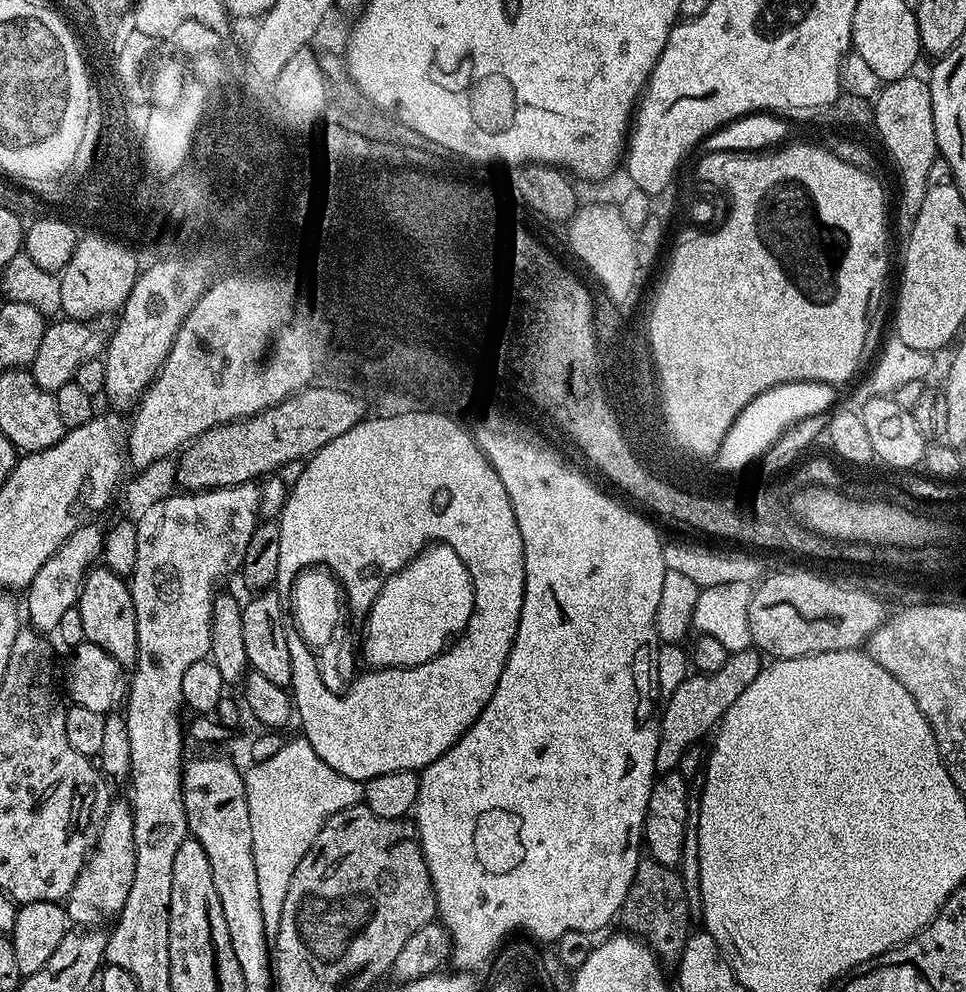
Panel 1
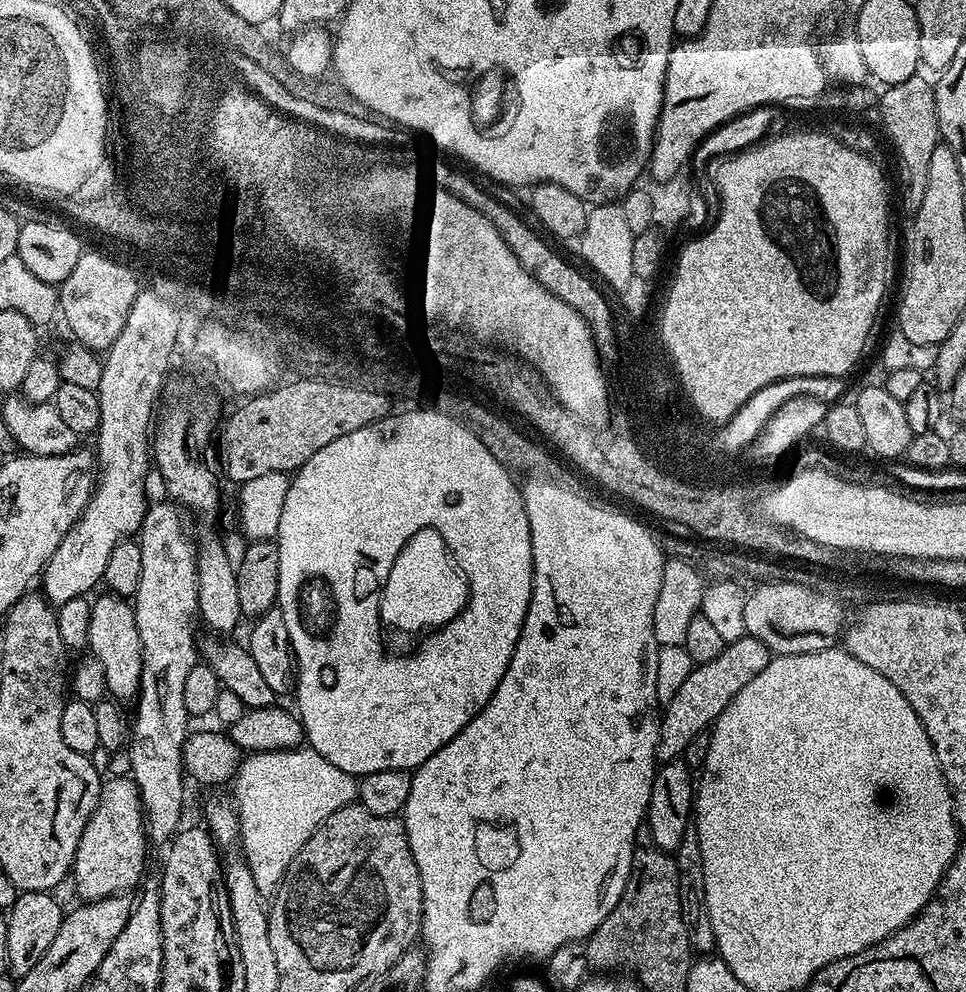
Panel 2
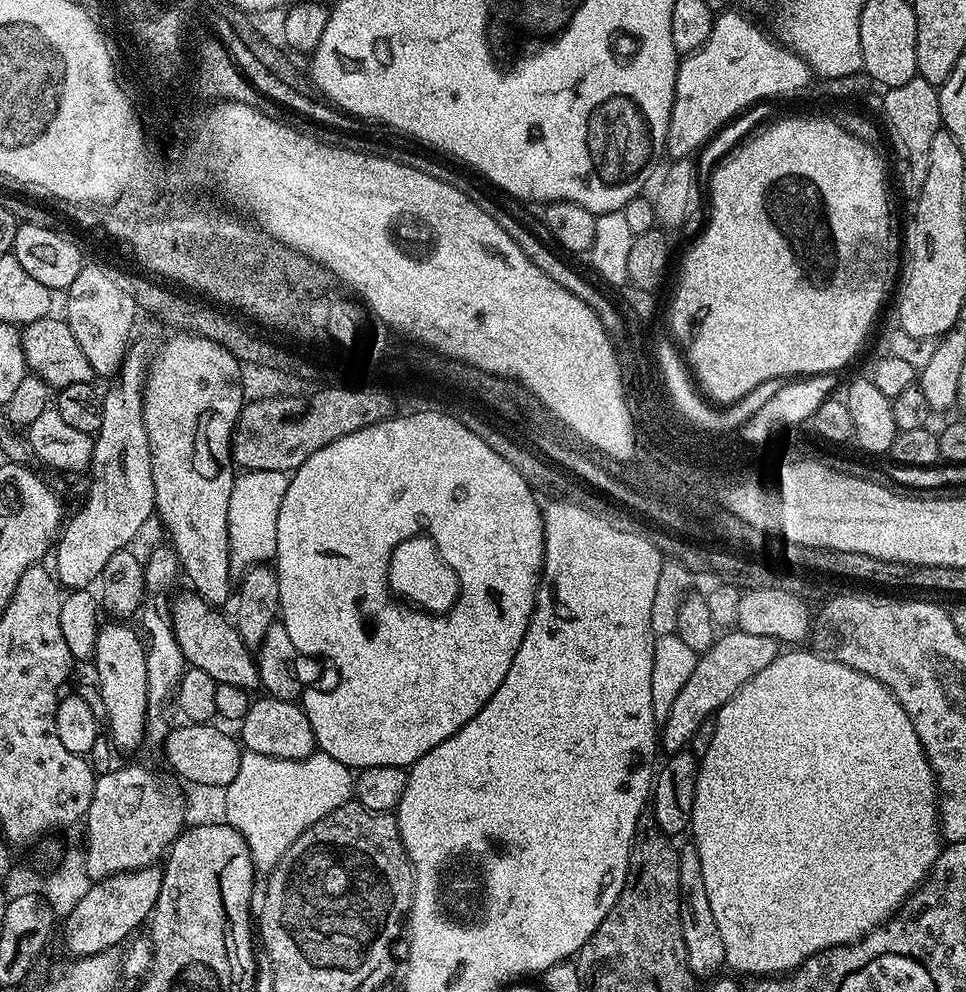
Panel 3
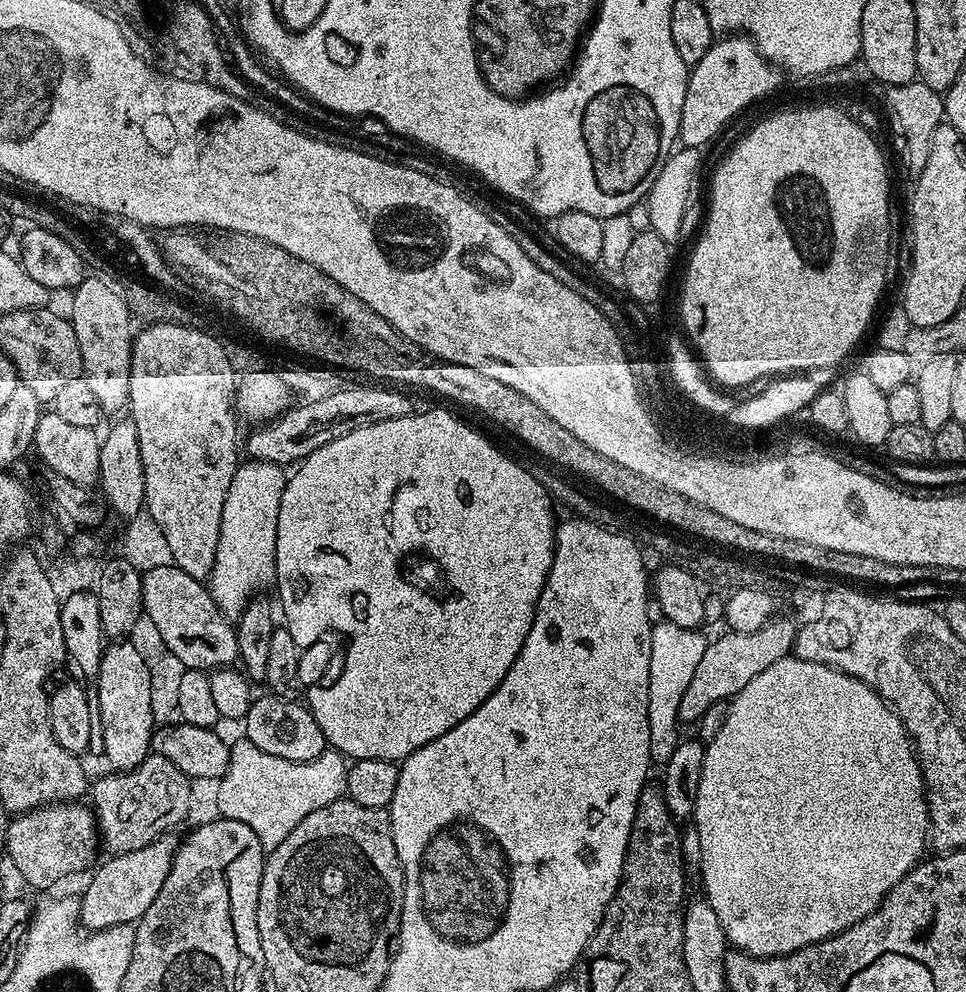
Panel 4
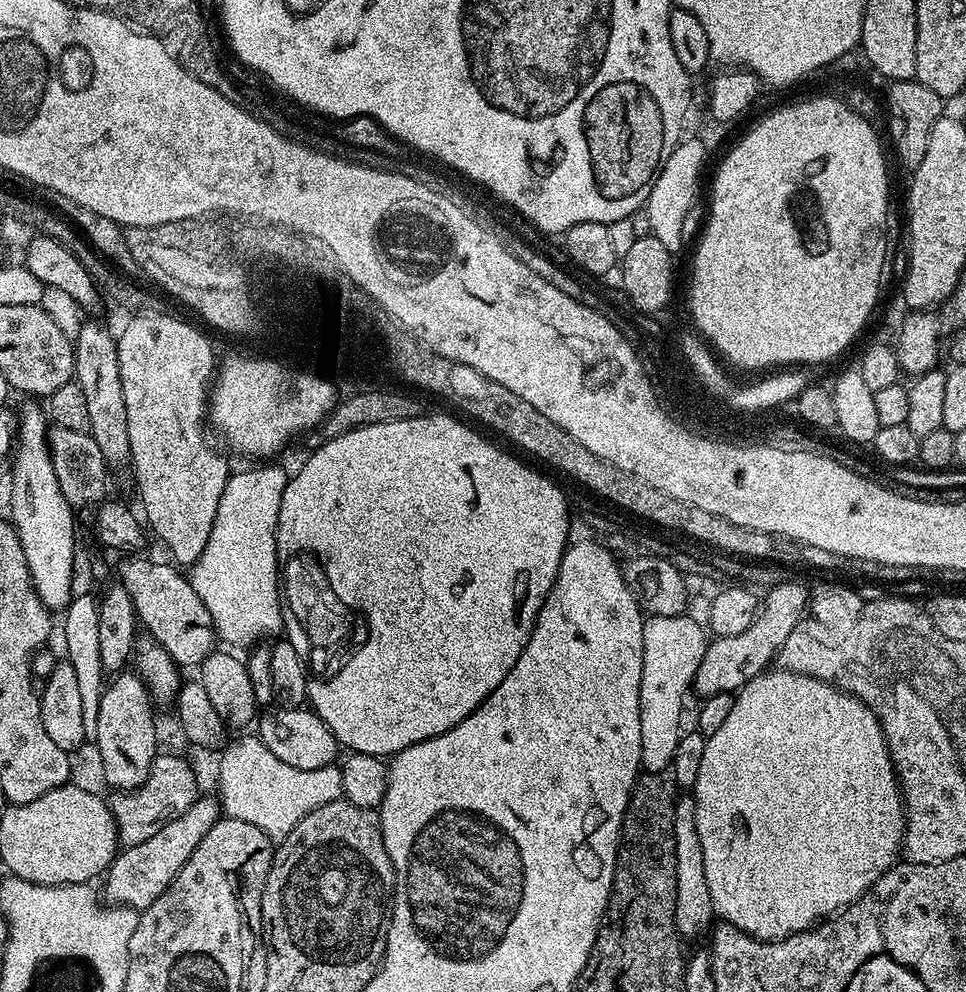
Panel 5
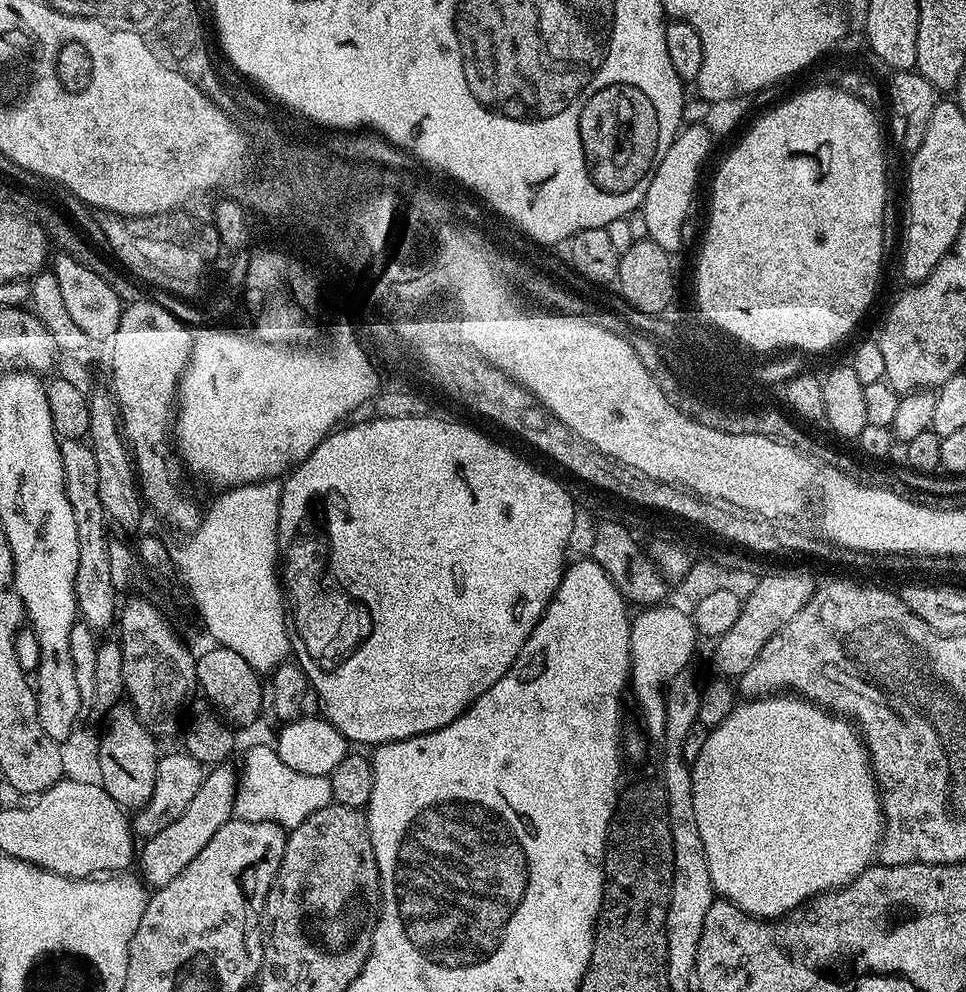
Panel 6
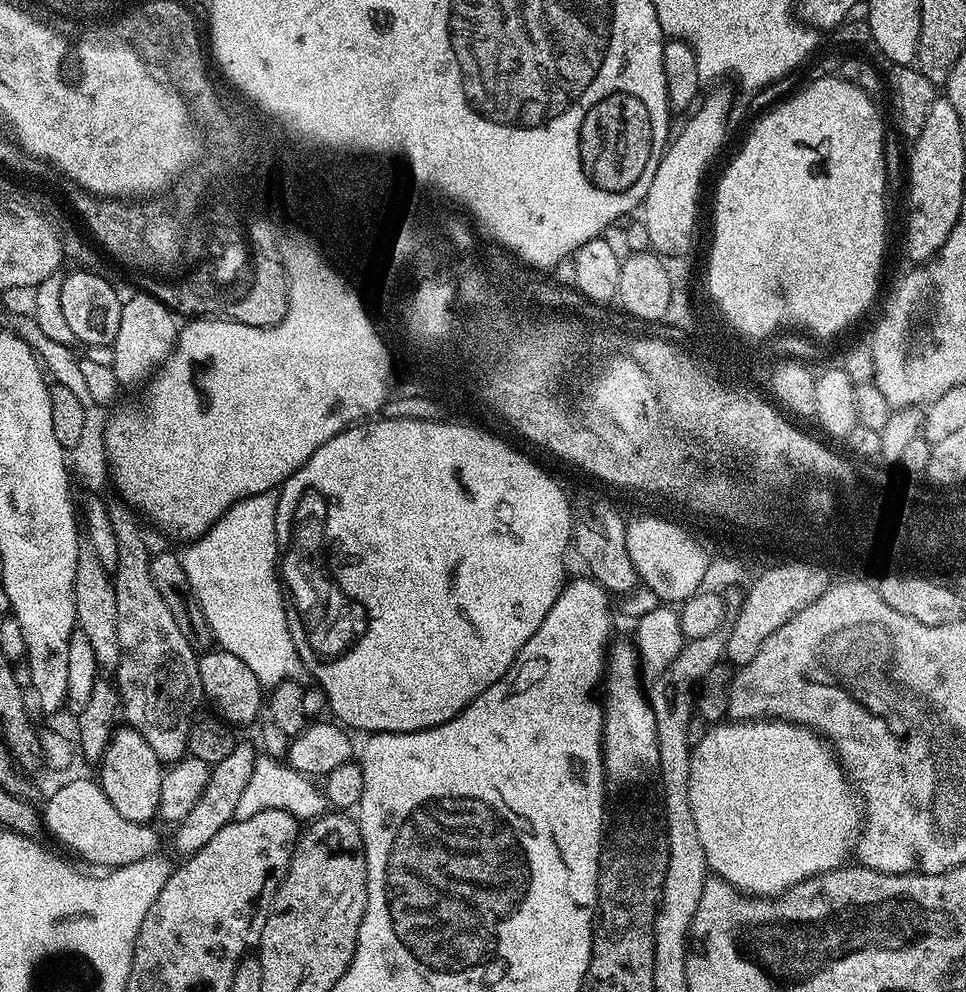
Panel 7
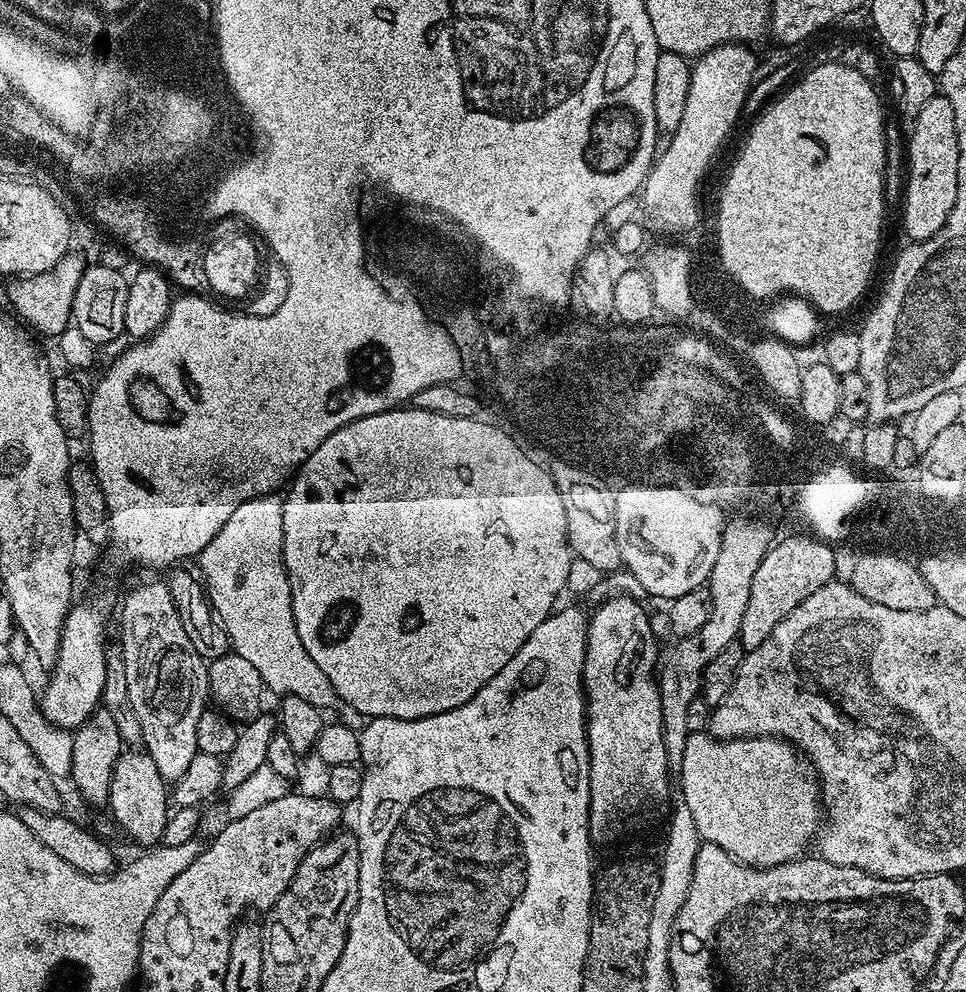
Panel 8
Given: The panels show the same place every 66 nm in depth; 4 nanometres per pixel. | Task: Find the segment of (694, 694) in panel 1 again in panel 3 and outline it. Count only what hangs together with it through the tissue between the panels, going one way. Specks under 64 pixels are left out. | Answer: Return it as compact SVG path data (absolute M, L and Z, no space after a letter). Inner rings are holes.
M735 634L736 636L724 636L721 635L716 639L715 642L710 646L710 650L706 650L705 652L699 653L698 659L696 661L696 665L694 666L693 673L690 674L690 678L686 681L686 686L682 688L682 690L678 691L678 698L674 698L674 706L670 706L670 710L668 711L668 717L662 722L662 727L658 732L658 744L661 749L664 748L668 754L673 754L678 751L681 751L685 746L688 746L692 739L696 736L696 731L699 730L700 727L703 726L704 723L709 723L710 717L716 713L716 711L722 707L726 702L730 702L730 698L734 698L734 694L739 690L740 687L743 686L746 682L750 682L750 678L754 678L754 674L760 673L762 670L766 670L766 666L770 666L770 662L774 662L774 658L780 655L782 648L777 640L774 638L766 638L765 636L746 636L743 634Z

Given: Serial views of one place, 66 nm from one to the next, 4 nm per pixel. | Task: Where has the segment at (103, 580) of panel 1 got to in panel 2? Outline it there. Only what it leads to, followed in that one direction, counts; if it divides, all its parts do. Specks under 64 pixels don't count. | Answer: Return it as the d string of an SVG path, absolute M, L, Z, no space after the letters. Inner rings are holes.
M103 595L91 601L87 651L93 652L91 655L101 666L107 695L116 702L132 702L140 694L142 678L142 638L138 638L136 610L125 597Z

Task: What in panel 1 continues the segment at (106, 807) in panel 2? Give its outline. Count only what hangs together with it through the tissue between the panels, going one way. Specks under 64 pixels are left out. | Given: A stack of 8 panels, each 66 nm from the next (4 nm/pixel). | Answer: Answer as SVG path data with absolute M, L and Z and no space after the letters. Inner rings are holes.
M113 799L108 805L108 813L104 819L100 836L96 840L96 847L92 849L92 855L88 857L88 861L82 866L82 870L78 874L74 886L67 894L66 911L69 921L84 930L96 930L104 926L104 923L107 925L109 922L115 921L126 902L126 894L130 894L130 885L134 882L135 861L132 805L127 799Z

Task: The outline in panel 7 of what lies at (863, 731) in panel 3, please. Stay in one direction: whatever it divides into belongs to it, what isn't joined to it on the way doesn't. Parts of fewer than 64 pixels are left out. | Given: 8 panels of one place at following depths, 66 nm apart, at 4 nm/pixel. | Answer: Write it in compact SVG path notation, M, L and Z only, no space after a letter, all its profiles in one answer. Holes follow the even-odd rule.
M749 720L726 723L709 727L705 737L692 745L692 757L690 758L690 810L694 810L698 838L702 838L702 846L711 871L713 869L717 877L727 880L729 884L735 885L745 893L761 898L772 898L786 892L801 880L806 880L810 876L819 876L820 873L829 872L832 868L841 867L847 861L844 859L850 856L854 837L862 824L862 816L858 811L857 793L839 759L834 757L833 751L815 731L801 728L799 724L790 724L786 720Z

